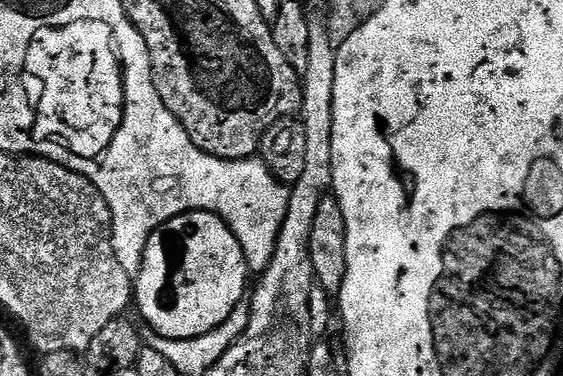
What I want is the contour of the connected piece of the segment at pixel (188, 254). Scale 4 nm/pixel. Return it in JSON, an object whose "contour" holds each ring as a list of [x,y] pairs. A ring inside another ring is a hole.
{"contour":[[[183,212],[149,234],[140,270],[134,276],[134,304],[140,307],[140,316],[151,331],[168,340],[189,340],[220,327],[237,311],[236,303],[246,296],[248,272],[250,266],[242,246],[220,216],[212,212]]]}

